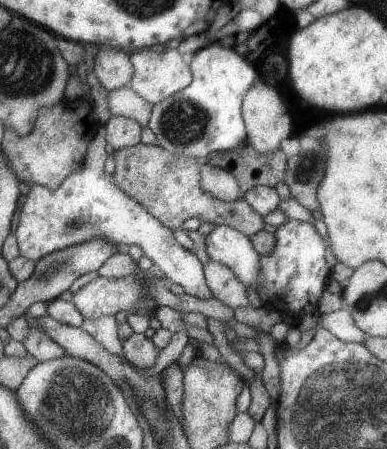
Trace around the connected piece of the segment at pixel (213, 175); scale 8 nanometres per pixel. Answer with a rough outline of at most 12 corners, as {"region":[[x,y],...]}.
{"region":[[200,163],[201,188],[233,202],[244,193],[228,170]]}

